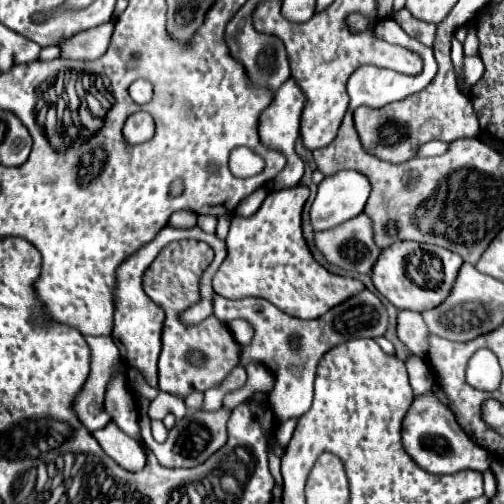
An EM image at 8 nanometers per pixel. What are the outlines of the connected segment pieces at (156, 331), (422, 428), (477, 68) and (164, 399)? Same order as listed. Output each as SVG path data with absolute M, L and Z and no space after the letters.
M166 225L164 229L160 229L160 233L154 237L154 241L150 241L148 245L144 245L140 251L136 251L132 257L128 257L120 267L118 267L118 287L116 287L116 313L114 313L114 331L112 331L112 339L116 341L116 347L120 349L120 355L124 359L124 363L128 367L140 369L144 381L148 381L150 387L158 385L158 355L162 349L162 327L164 327L164 309L160 309L152 299L148 299L148 295L142 289L142 275L144 271L150 267L150 263L156 259L156 255L162 251L162 247L166 247L172 241L180 241L180 239L198 239L208 243L214 249L214 261L210 263L210 267L206 269L206 273L200 279L200 295L202 299L192 305L186 313L184 319L188 323L200 323L206 317L212 315L214 307L214 291L212 291L212 277L216 267L226 259L226 243L222 239L218 239L216 235L208 235L204 233L200 227L190 227L190 229L180 229L180 227L172 227Z
M436 395L418 397L402 423L402 441L406 453L428 473L446 475L464 469L476 469L476 443L456 423L454 413L444 407Z
M466 57L464 59L464 81L466 85L474 85L476 81L480 81L480 77L484 75L484 63L480 57Z
M160 391L158 397L150 403L148 415L150 415L150 419L154 419L154 421L162 421L168 413L172 413L176 419L184 417L184 415L186 415L184 399L172 395L172 393L164 393L164 391Z

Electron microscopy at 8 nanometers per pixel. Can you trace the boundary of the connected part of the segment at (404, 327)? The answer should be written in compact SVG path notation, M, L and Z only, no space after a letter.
M412 311L398 313L398 337L414 355L426 357L428 335L430 331L420 313L412 313Z

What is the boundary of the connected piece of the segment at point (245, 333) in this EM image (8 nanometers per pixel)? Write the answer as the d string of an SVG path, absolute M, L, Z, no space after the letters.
M234 319L228 323L228 327L232 329L232 335L236 337L236 341L250 341L252 337L252 327L248 325L248 321L244 319Z

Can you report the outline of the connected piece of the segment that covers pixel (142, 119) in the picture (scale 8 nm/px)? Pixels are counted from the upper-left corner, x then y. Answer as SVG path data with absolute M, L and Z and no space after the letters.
M144 111L130 115L130 119L124 125L124 138L130 145L137 145L152 139L154 132L154 121Z

